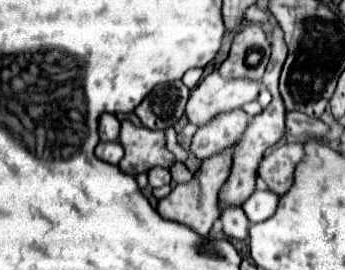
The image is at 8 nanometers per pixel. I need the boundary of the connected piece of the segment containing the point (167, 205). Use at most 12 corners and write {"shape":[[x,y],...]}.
{"shape":[[234,146],[202,162],[158,214],[206,236],[220,216],[218,190]]}

